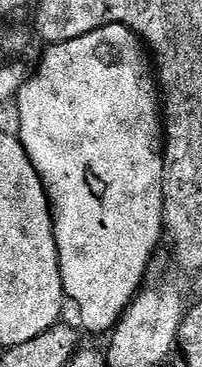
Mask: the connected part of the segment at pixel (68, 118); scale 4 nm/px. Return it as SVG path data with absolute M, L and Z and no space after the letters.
M123 24L100 26L100 30L80 38L51 44L45 51L38 69L27 75L17 94L16 135L50 200L66 299L78 307L78 316L88 331L106 334L133 304L147 279L146 267L154 256L154 247L164 240L164 120L160 115L160 88L152 75L147 49Z

